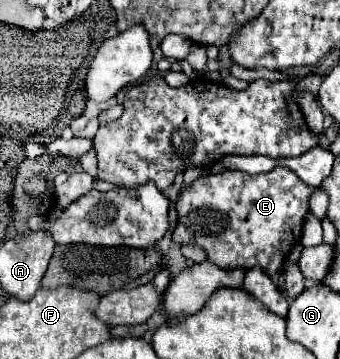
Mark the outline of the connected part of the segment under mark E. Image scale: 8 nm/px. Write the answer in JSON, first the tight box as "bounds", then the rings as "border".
{"bounds":[173,168,315,276],"border":[[[273,168],[263,174],[247,174],[239,170],[225,170],[219,174],[207,174],[183,186],[177,200],[179,222],[173,232],[177,244],[199,244],[207,252],[207,260],[219,268],[239,266],[243,270],[259,264],[269,276],[277,276],[285,258],[301,242],[303,218],[309,212],[309,196],[315,192],[313,186],[303,184],[289,168]]]}

